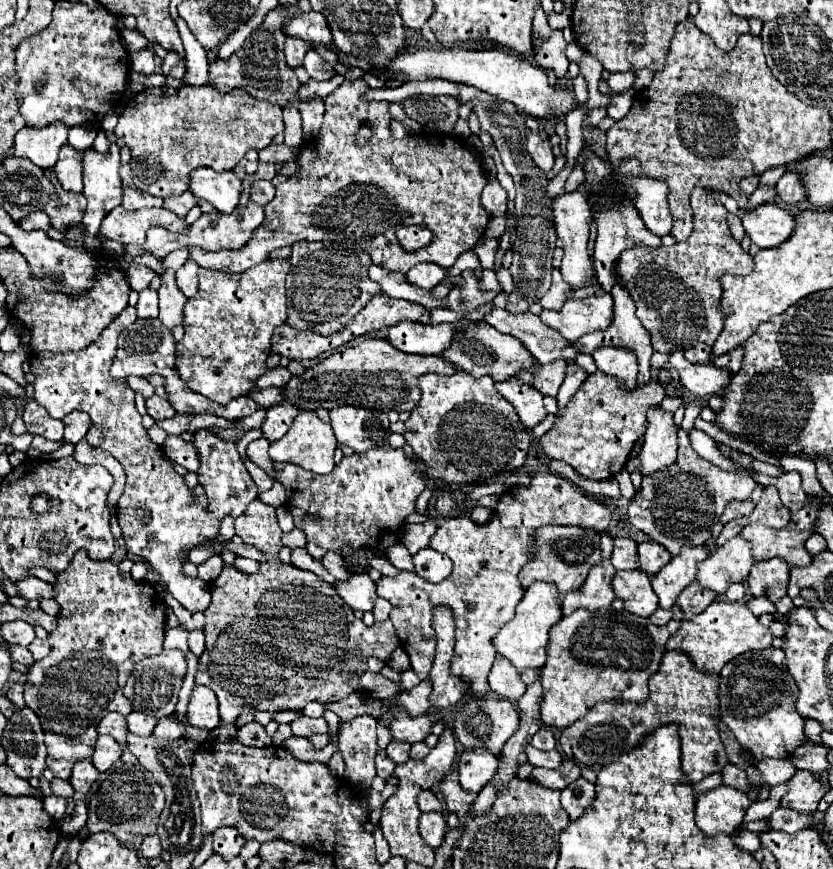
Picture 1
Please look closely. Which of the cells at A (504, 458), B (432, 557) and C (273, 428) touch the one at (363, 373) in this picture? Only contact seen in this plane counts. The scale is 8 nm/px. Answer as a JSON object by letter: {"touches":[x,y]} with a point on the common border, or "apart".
{"A":{"touches":[419,386]},"B":"apart","C":{"touches":[291,404]}}

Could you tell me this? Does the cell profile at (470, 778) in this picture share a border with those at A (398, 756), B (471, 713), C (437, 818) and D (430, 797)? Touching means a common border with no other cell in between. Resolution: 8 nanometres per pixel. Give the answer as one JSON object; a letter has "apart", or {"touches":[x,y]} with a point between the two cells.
{"A":"apart","B":{"touches":[485,749]},"C":"apart","D":"apart"}

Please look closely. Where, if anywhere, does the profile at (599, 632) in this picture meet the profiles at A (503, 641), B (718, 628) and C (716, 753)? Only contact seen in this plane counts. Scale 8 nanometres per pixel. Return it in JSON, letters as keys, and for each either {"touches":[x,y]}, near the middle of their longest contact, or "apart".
{"A":{"touches":[547,643]},"B":{"touches":[672,635]},"C":{"touches":[620,701]}}

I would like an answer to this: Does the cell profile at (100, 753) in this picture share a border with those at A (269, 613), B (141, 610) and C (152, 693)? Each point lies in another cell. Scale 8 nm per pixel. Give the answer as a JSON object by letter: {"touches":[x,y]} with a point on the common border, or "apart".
{"A":"apart","B":{"touches":[93,746]},"C":"apart"}

